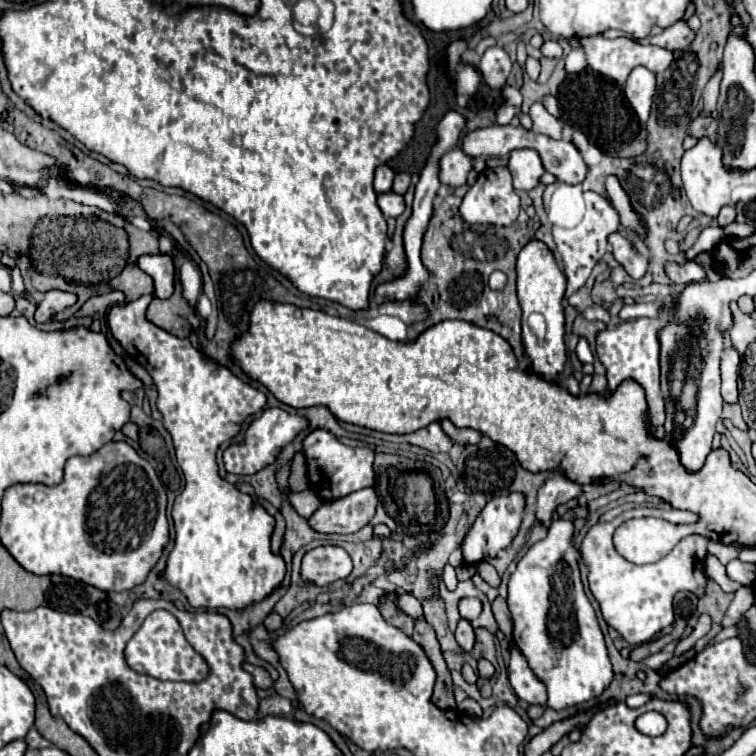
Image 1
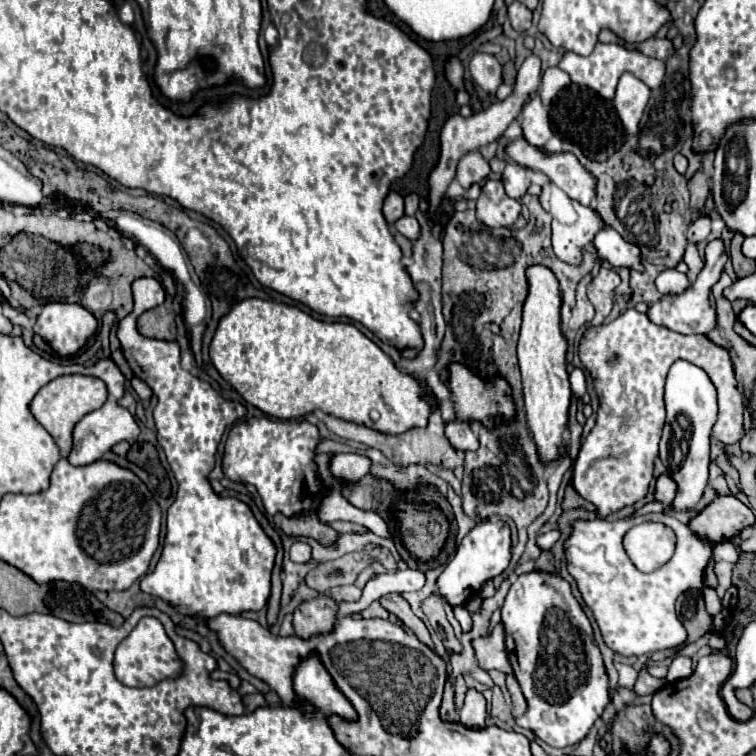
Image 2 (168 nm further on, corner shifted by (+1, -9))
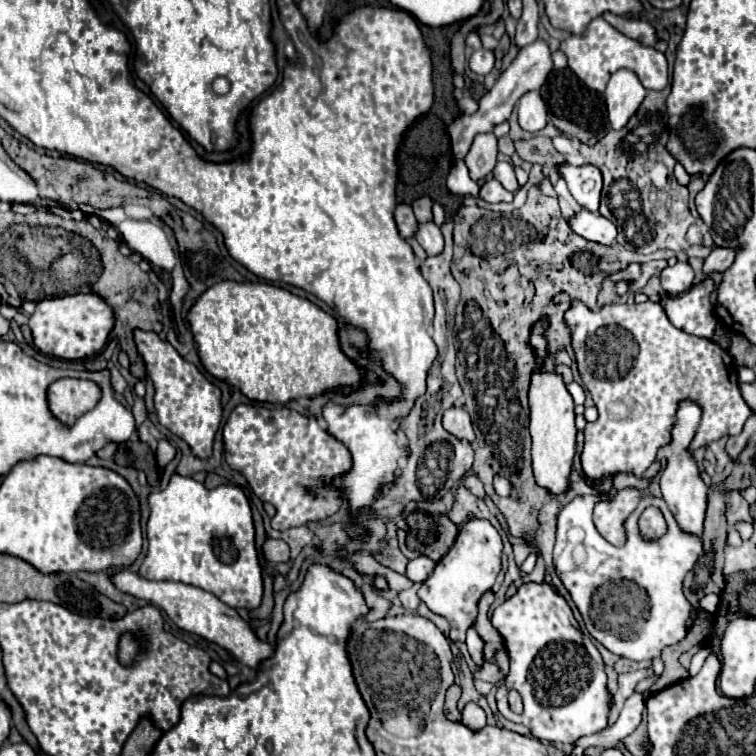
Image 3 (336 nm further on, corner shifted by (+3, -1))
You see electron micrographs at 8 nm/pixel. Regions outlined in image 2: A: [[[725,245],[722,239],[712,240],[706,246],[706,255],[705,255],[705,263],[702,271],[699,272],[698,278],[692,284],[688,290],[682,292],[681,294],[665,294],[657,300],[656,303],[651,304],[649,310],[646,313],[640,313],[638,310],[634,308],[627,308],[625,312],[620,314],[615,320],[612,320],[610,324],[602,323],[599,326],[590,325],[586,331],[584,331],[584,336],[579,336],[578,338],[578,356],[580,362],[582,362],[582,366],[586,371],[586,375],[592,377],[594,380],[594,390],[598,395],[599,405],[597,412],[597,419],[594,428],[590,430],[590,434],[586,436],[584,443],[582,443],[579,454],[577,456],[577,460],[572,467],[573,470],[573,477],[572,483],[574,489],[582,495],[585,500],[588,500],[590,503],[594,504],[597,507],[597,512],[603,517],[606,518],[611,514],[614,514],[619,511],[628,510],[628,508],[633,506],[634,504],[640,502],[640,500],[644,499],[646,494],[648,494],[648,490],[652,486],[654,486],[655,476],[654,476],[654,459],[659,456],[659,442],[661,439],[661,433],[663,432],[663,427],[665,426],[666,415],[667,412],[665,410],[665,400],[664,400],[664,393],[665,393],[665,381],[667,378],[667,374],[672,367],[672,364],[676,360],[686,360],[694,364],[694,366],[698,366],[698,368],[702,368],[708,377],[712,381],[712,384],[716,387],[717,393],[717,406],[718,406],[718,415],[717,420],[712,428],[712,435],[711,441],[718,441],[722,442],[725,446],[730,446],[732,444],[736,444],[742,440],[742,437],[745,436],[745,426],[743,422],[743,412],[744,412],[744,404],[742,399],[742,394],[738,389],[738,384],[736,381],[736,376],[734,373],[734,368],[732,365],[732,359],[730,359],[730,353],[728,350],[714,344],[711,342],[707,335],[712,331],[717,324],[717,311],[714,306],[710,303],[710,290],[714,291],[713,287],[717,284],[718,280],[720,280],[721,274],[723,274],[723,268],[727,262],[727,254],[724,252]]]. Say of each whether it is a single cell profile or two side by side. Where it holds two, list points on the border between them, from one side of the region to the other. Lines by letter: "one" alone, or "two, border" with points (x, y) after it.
A: two, border (646, 315), (655, 323), (665, 325), (677, 333), (702, 333), (706, 335)

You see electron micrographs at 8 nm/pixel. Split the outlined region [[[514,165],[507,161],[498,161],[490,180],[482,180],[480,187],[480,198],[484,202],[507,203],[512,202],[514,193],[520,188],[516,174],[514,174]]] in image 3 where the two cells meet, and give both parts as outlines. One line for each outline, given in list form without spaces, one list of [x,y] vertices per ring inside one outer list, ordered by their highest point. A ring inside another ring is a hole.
[[[498,161],[494,171],[491,172],[493,177],[508,190],[508,192],[515,193],[520,188],[518,185],[518,180],[516,179],[516,174],[514,174],[514,165],[507,161]]]
[[[492,178],[491,180],[482,180],[480,187],[480,198],[484,200],[484,202],[491,203],[507,203],[512,202],[514,198],[514,193],[508,192],[496,178]]]

